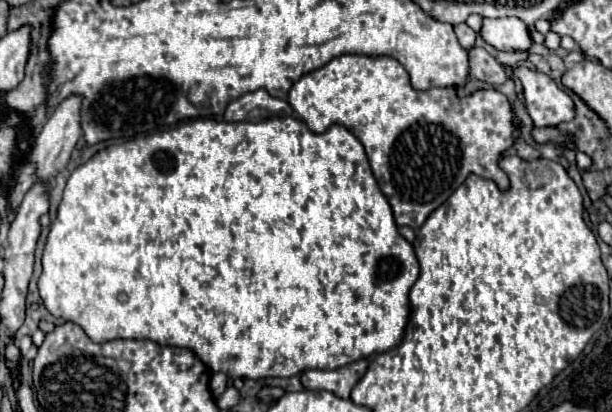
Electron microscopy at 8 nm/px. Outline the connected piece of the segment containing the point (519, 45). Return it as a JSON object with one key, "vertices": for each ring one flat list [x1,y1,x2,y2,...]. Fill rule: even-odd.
{"vertices":[[517,17,485,19,481,37,499,51,527,51,533,43,527,25]]}

